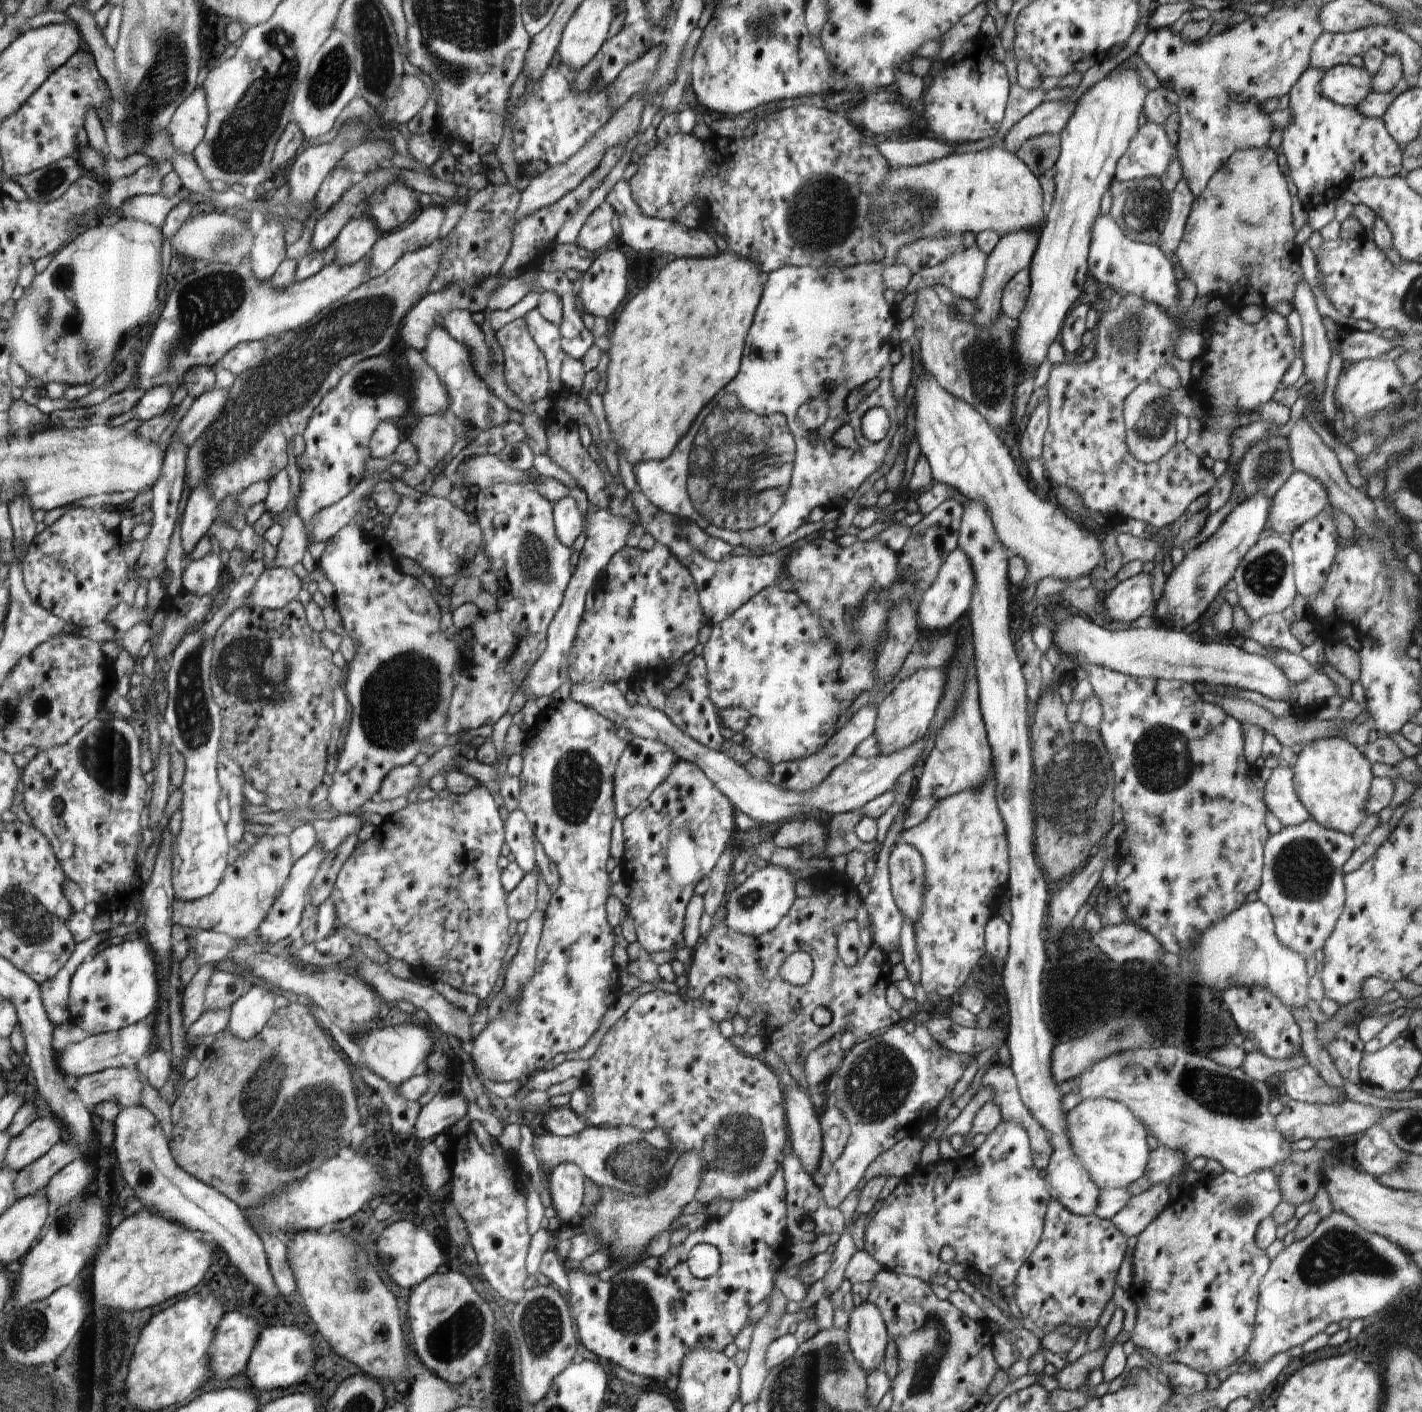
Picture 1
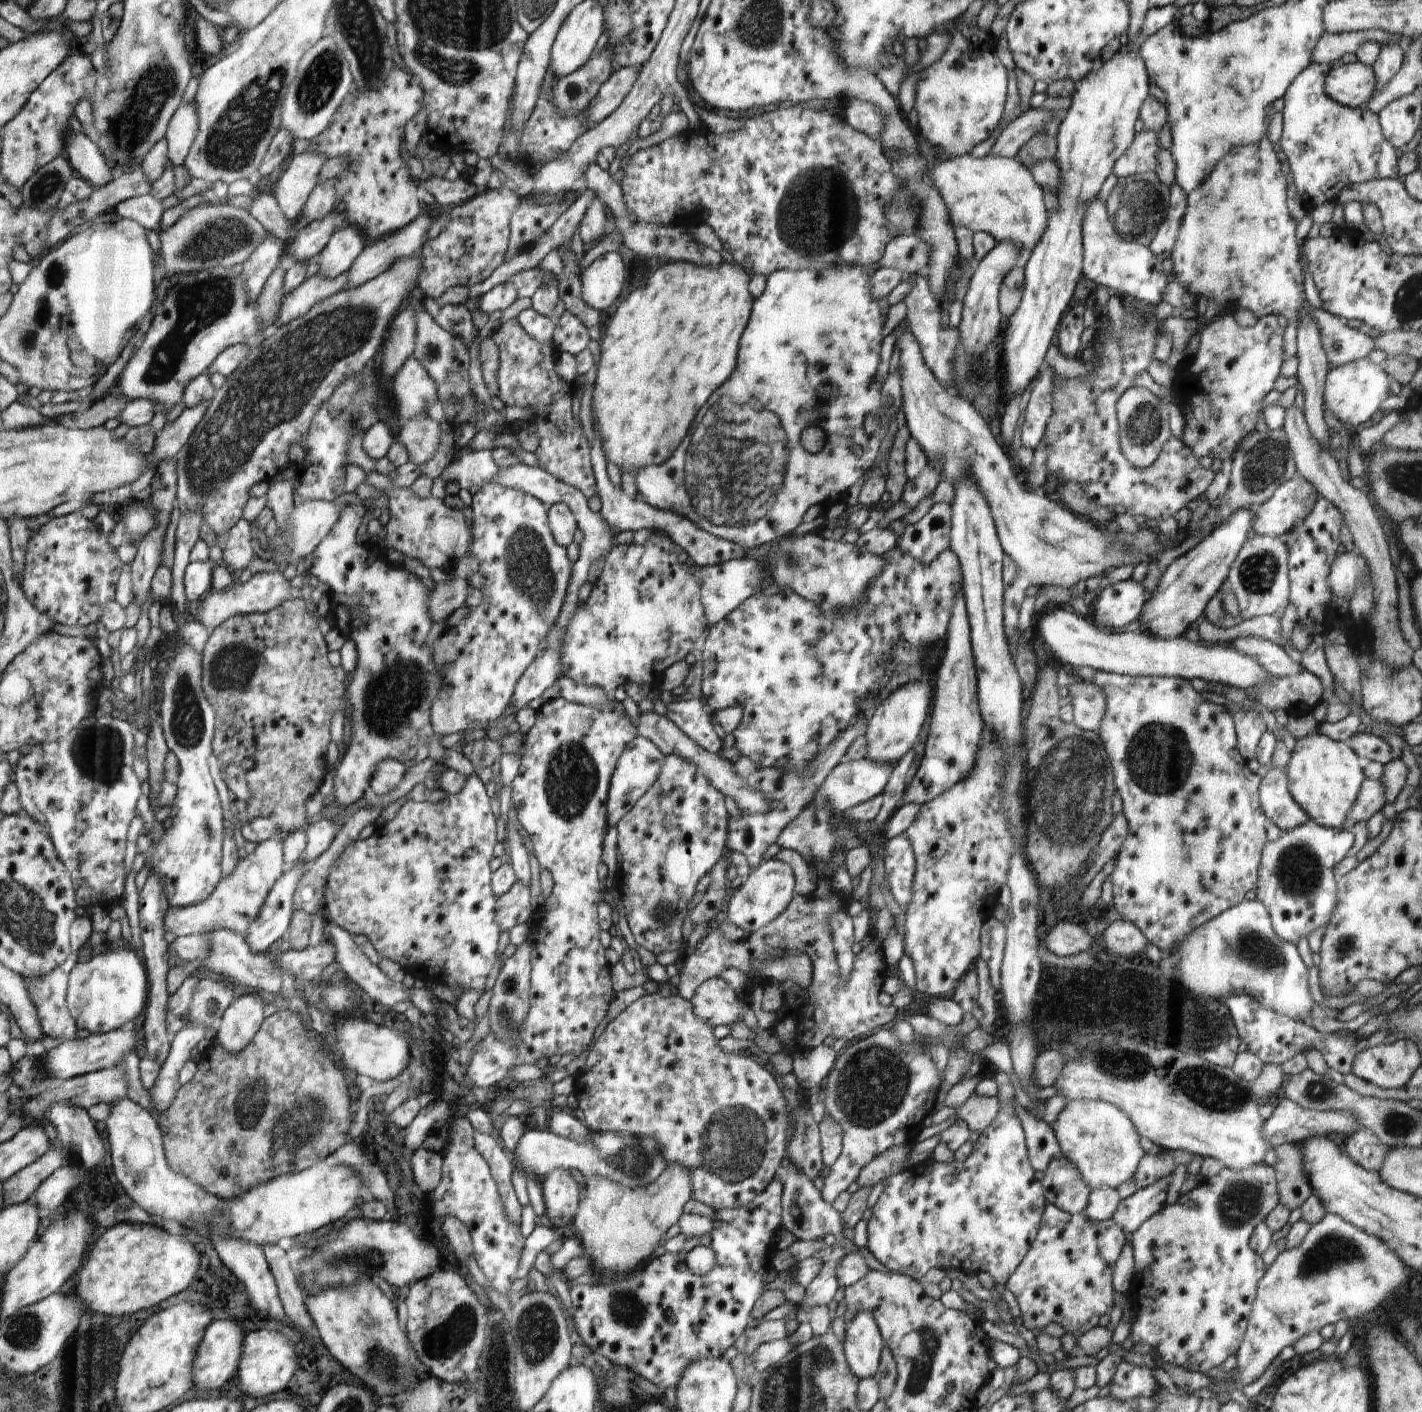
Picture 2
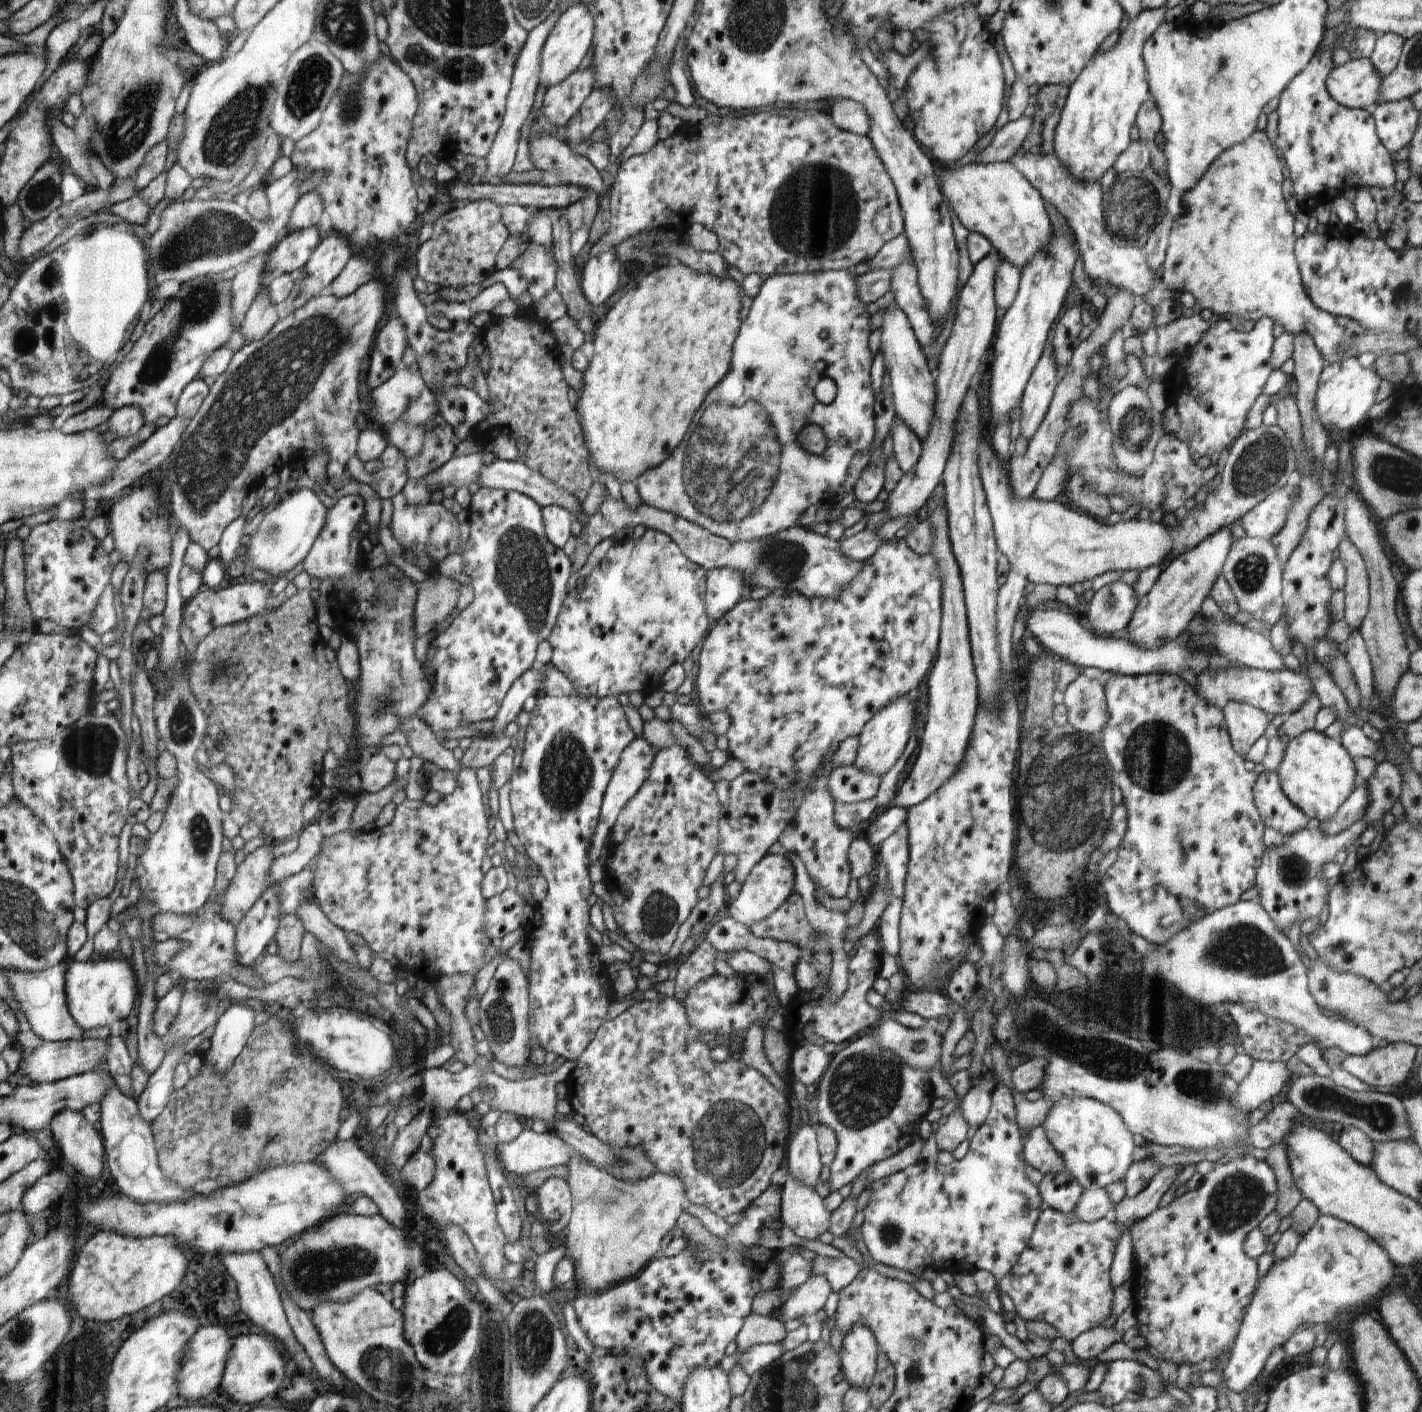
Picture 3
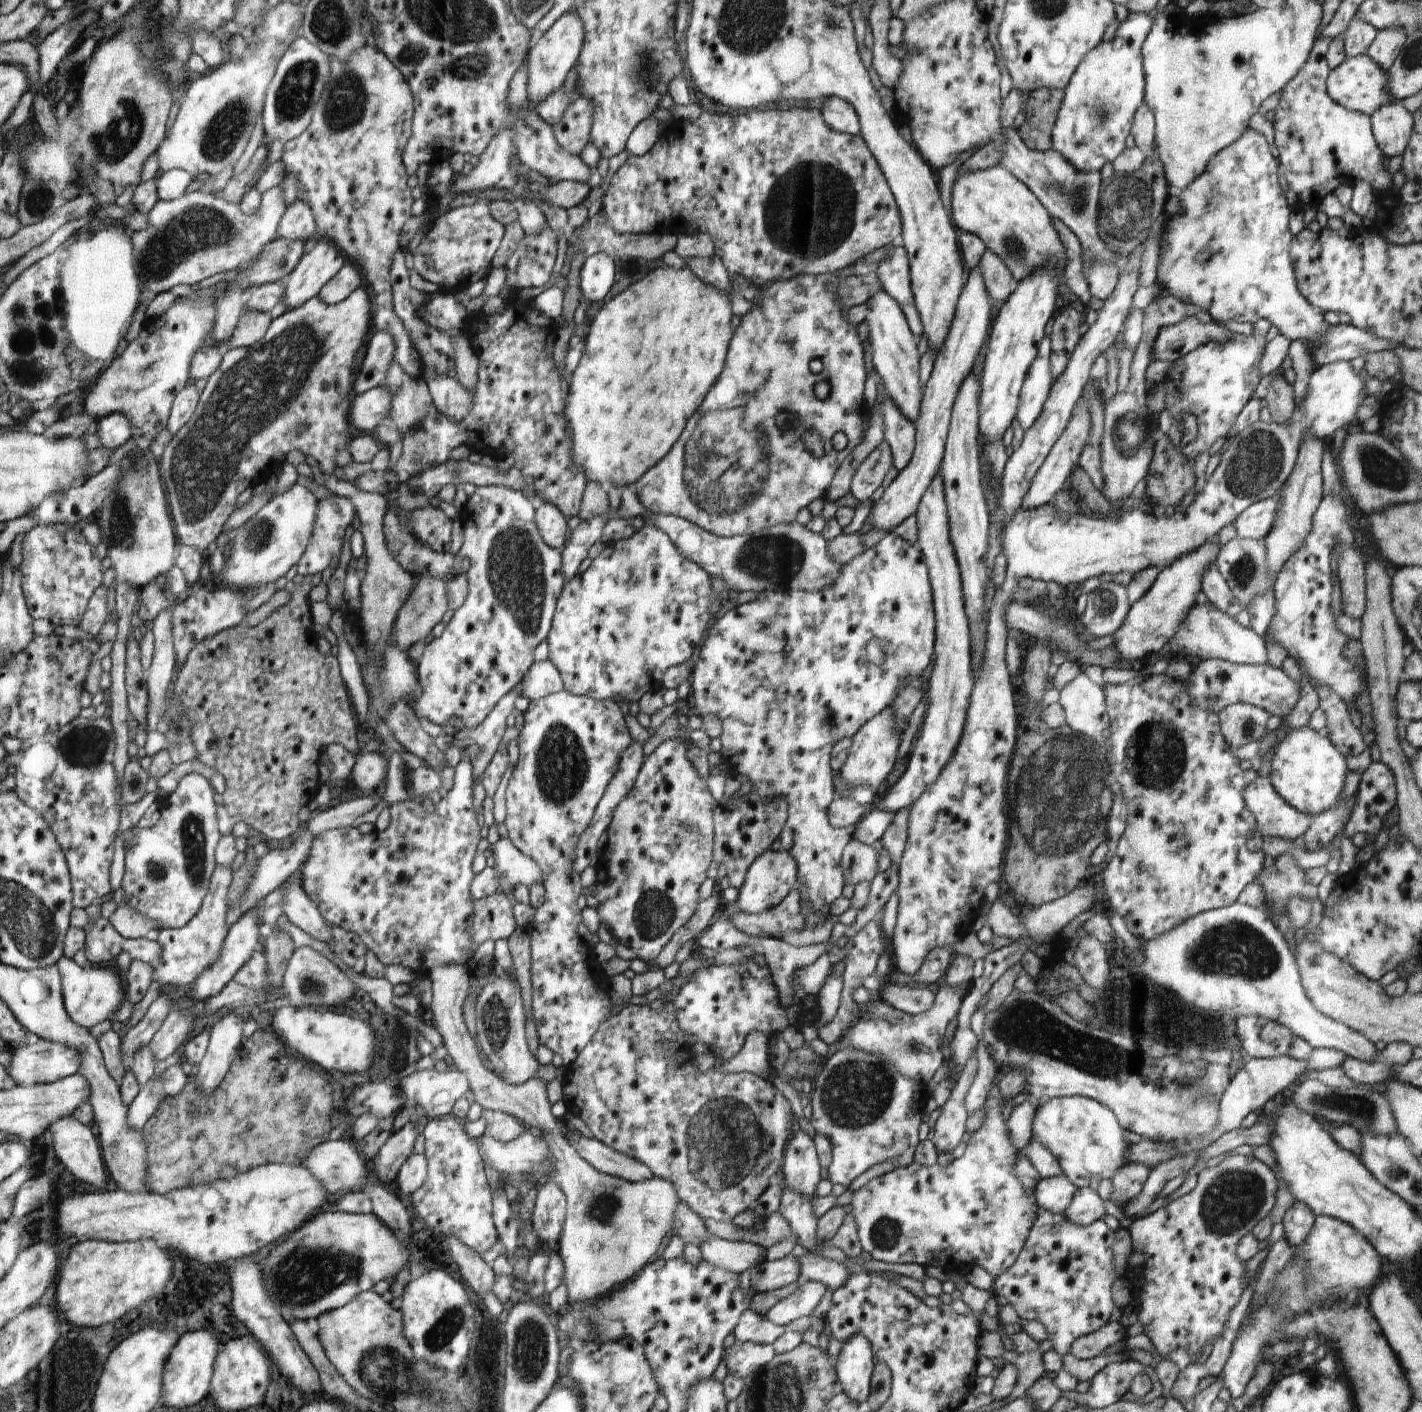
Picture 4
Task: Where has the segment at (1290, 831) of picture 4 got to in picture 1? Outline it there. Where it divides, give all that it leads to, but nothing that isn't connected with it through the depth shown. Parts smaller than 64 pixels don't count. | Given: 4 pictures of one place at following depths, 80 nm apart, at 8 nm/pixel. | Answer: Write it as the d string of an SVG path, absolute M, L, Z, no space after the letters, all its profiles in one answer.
M1292 766L1274 767L1265 782L1264 802L1283 827L1298 826L1311 818L1296 794Z

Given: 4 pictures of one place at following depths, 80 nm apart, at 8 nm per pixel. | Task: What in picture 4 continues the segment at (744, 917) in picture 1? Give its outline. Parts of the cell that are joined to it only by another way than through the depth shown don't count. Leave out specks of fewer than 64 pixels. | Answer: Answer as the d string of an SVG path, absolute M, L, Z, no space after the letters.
M766 850L754 859L745 876L744 884L739 888L739 897L731 910L758 914L770 911L798 884L798 862L788 851Z

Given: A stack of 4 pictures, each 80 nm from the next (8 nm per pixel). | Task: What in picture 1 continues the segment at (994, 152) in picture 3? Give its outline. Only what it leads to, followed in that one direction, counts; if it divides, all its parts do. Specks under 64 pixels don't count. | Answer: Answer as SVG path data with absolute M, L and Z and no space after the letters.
M1060 101L1040 103L1008 131L1002 148L1016 154L1020 146L1028 139L1044 133L1059 135L1067 125L1076 103L1077 101L1068 104Z

